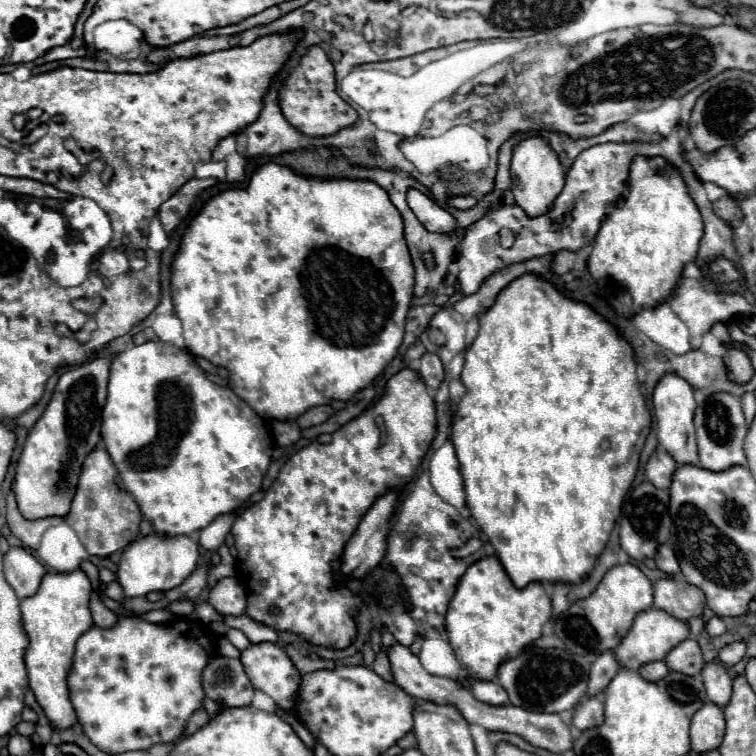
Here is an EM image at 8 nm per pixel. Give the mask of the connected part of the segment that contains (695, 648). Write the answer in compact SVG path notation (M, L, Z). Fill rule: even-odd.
M688 638L680 642L666 658L664 662L668 664L670 670L686 674L686 676L698 676L704 668L704 656L696 640Z

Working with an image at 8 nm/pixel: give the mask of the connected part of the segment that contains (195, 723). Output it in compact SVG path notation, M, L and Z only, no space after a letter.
M198 710L190 720L188 720L188 724L186 724L186 736L190 736L190 734L194 734L198 728L202 728L204 724L208 724L208 714L206 714L206 710Z

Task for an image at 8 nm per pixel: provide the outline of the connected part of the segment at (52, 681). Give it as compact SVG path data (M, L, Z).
M82 570L66 574L46 574L38 592L20 602L22 626L30 640L24 652L30 690L34 692L44 714L56 728L70 728L76 722L76 714L68 696L66 676L72 666L76 640L94 624L88 610L90 590L90 580Z

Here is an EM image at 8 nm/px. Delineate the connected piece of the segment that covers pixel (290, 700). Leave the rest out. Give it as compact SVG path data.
M270 642L262 644L252 644L248 650L242 652L240 662L244 664L244 670L256 690L266 692L270 698L274 698L276 708L298 714L298 704L300 704L300 672L296 670L294 662L288 658L288 654L278 646Z

